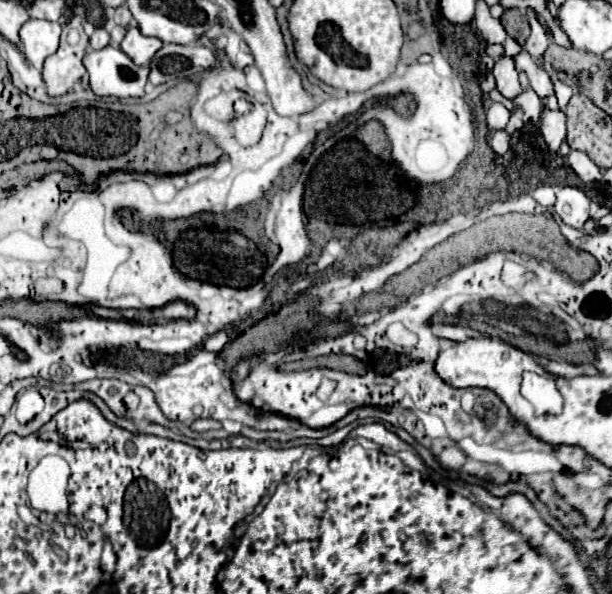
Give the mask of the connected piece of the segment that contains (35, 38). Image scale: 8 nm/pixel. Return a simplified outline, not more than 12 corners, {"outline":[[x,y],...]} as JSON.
{"outline":[[27,20],[19,30],[25,60],[41,70],[59,48],[59,22]]}

